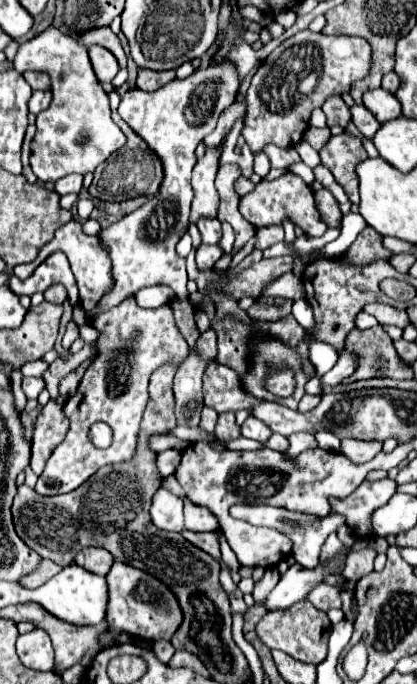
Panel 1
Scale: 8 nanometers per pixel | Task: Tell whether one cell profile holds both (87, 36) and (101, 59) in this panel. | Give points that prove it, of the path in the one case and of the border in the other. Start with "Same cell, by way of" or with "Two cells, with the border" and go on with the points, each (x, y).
Two cells, with the border (88, 46), (96, 45), (108, 49), (118, 59), (118, 64), (121, 69)

